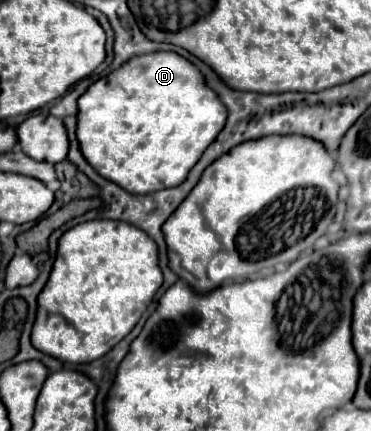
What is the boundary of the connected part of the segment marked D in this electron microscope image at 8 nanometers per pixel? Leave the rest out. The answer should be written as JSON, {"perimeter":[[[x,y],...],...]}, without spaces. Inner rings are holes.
{"perimeter":[[[150,52],[134,56],[118,70],[96,80],[78,98],[78,142],[88,164],[106,180],[132,194],[150,194],[178,186],[186,180],[190,168],[202,152],[214,142],[226,124],[228,110],[212,88],[206,86],[202,72],[176,52]]]}

